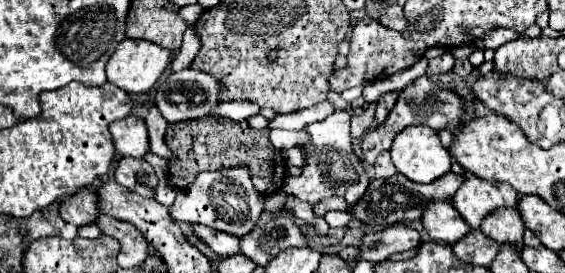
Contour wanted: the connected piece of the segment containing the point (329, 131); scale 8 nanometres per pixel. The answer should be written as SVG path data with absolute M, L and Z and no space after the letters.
M346 110L334 112L332 116L328 116L322 122L308 124L306 130L310 132L310 142L302 146L306 152L306 166L302 168L302 174L298 178L284 182L282 188L288 194L294 194L300 200L306 200L310 204L317 204L322 198L338 194L338 196L346 198L348 206L356 206L356 202L360 202L360 198L364 196L364 190L368 188L370 178L352 152L350 114Z

